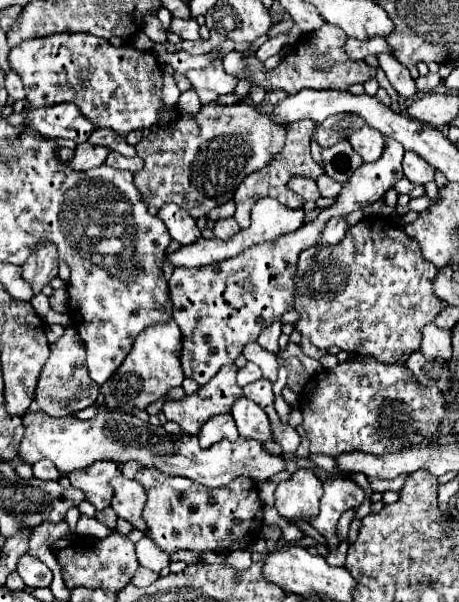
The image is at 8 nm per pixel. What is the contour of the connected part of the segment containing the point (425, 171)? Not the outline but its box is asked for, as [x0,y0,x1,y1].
[403,153,435,185]

